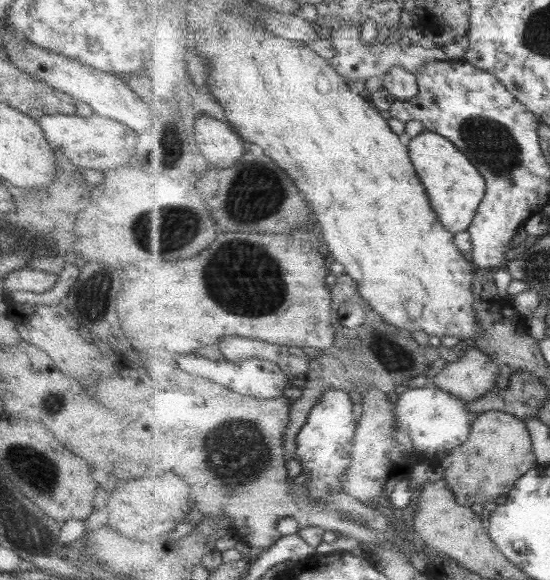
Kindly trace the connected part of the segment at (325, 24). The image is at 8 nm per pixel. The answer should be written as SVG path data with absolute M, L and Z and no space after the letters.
M318 17L313 21L314 30L318 30L320 39L325 39L327 43L334 46L338 50L338 55L336 57L328 58L330 63L348 80L356 82L356 80L366 80L370 76L377 76L383 78L386 73L393 66L402 66L402 68L409 69L410 72L418 74L418 69L422 67L426 68L426 64L432 61L458 61L463 60L461 57L449 57L444 49L432 48L427 49L417 44L411 44L410 42L405 43L405 46L399 44L400 41L396 43L384 44L382 40L378 40L378 43L371 42L369 45L362 42L362 34L360 34L360 23L350 19L350 23L342 23L340 17Z

